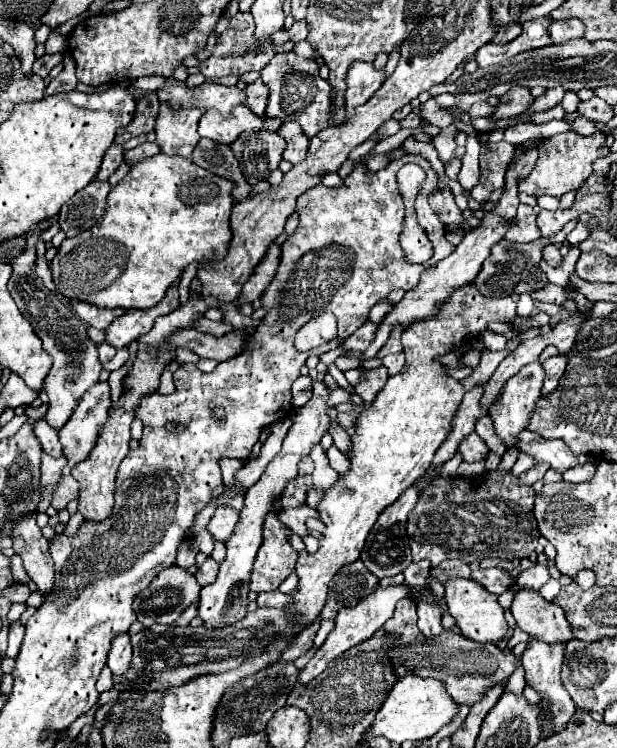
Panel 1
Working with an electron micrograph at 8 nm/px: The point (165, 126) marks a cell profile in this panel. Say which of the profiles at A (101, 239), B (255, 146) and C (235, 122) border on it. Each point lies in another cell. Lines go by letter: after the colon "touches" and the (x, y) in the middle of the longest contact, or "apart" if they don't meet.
A: touches (175, 154)
B: apart
C: touches (198, 124)

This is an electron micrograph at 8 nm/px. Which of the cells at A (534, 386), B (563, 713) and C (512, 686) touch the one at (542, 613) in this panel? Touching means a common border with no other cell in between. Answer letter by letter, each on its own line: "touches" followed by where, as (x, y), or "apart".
A: apart
B: touches (547, 642)
C: apart

